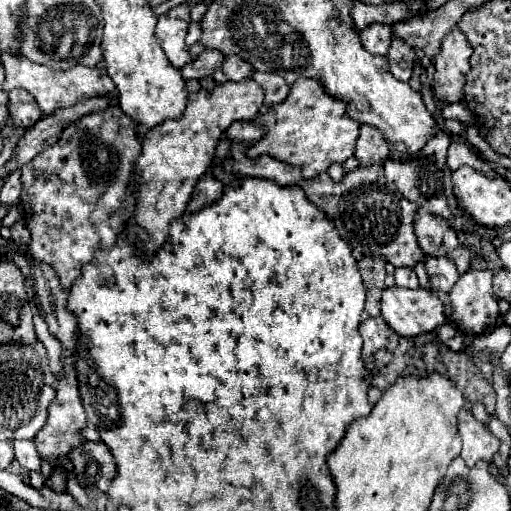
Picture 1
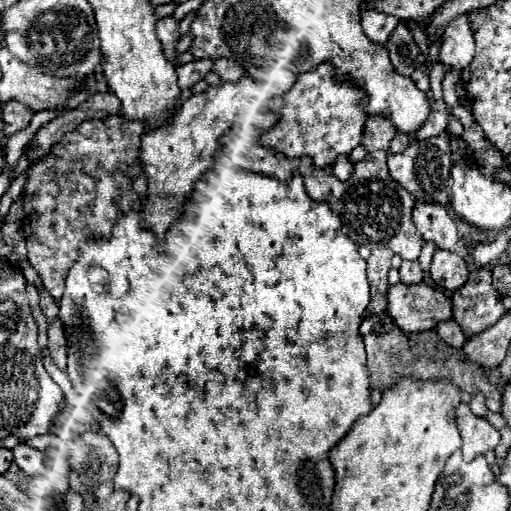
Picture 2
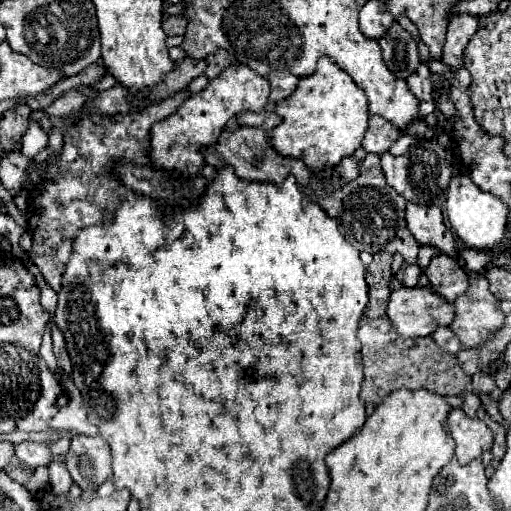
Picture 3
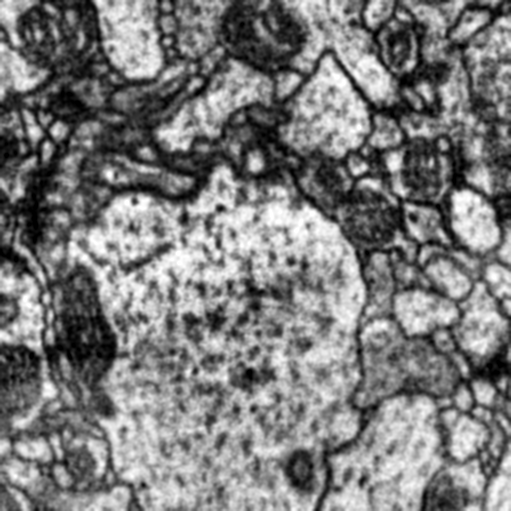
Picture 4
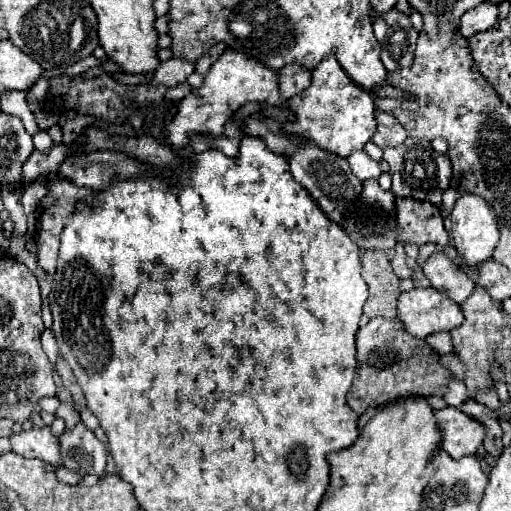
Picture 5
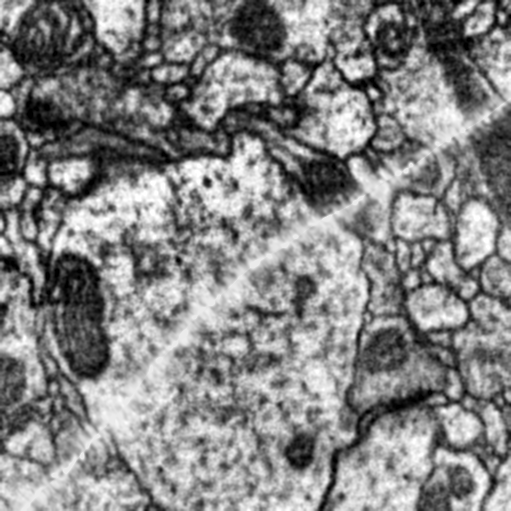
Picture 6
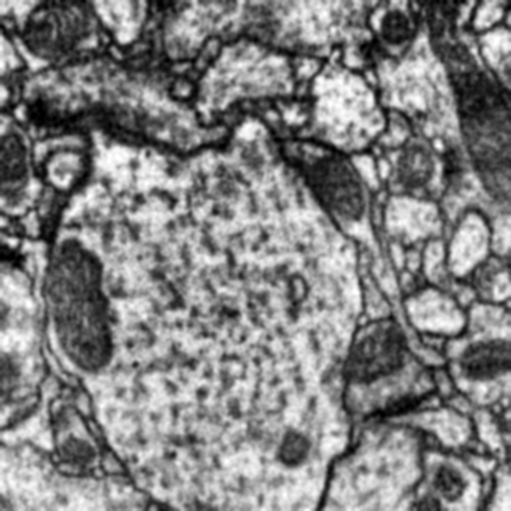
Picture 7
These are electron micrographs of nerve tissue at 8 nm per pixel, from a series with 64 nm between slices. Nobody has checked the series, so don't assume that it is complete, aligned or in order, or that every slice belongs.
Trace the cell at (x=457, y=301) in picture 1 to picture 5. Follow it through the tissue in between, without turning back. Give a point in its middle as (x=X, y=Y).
(x=485, y=343)

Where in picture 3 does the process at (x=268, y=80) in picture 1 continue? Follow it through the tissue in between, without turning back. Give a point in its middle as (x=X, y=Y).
(x=284, y=85)

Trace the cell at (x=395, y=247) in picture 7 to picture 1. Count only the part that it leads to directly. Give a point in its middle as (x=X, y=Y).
(x=405, y=277)

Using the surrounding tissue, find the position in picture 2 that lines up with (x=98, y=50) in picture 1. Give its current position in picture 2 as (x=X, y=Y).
(x=95, y=55)

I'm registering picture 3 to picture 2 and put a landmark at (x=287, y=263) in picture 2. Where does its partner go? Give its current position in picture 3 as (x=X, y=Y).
(x=284, y=268)

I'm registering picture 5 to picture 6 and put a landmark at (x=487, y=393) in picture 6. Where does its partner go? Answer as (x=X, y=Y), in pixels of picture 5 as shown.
(x=482, y=397)

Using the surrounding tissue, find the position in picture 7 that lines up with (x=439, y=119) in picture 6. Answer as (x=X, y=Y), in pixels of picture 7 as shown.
(x=442, y=114)

